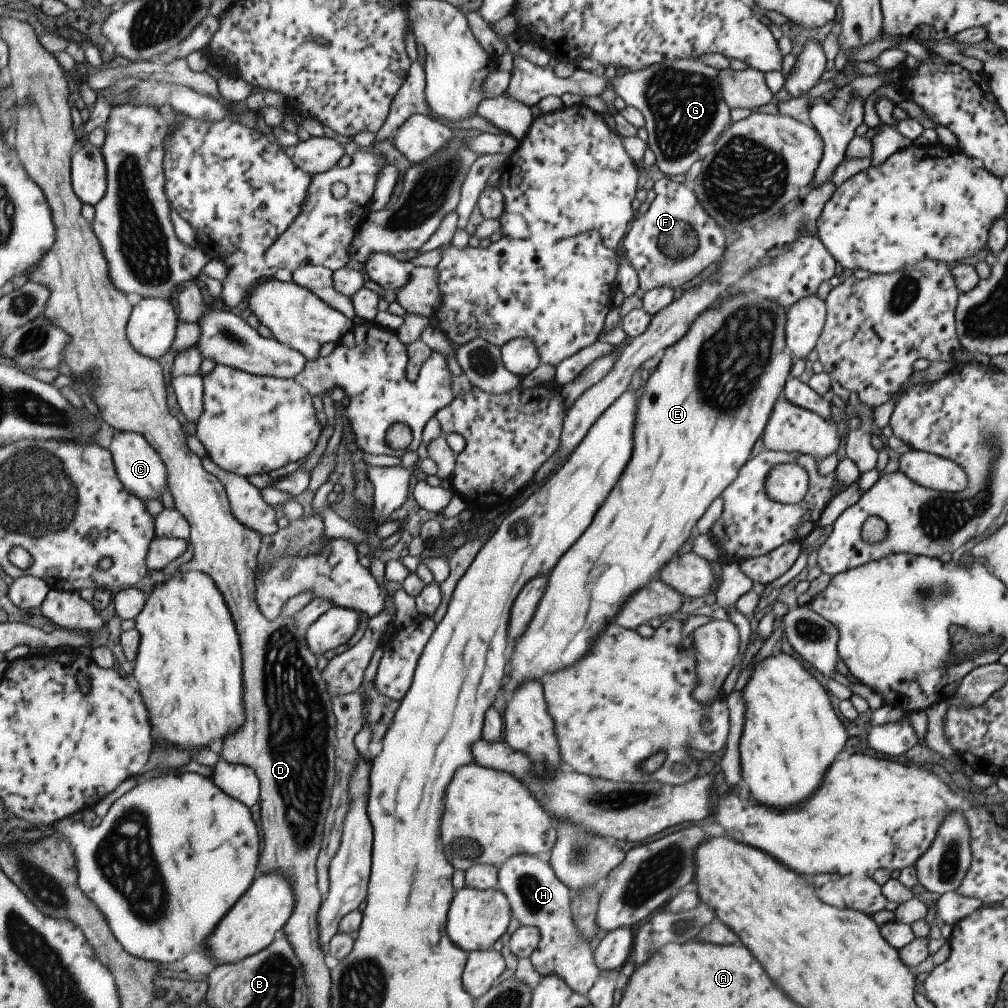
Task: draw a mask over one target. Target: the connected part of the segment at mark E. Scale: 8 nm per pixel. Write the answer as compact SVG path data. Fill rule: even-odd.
M735 294L733 298L725 298L721 300L717 306L707 307L697 318L689 325L685 334L681 336L676 343L670 344L663 351L663 356L659 363L649 375L643 386L639 389L636 396L635 416L633 424L633 452L631 458L627 462L627 466L623 468L617 484L609 490L609 496L603 500L603 504L597 508L591 524L587 526L587 530L567 548L567 552L557 560L557 564L553 566L553 570L549 572L549 580L545 586L545 592L535 608L535 616L531 618L527 630L523 632L523 636L515 642L513 648L513 658L511 658L511 678L510 688L525 682L525 680L533 680L539 678L545 672L555 672L561 670L569 664L573 664L575 660L579 660L587 650L591 640L597 636L597 632L603 628L603 624L607 624L615 612L619 610L619 606L623 604L625 598L629 598L637 588L645 586L651 578L655 578L657 570L675 556L675 552L679 550L679 546L687 540L695 520L705 512L705 508L715 496L719 497L725 487L736 477L740 466L749 458L749 451L753 443L763 432L765 423L770 415L774 402L778 399L786 378L789 376L789 368L793 363L792 354L789 347L785 344L784 324L786 319L786 308L777 304L774 300L757 298L752 294Z

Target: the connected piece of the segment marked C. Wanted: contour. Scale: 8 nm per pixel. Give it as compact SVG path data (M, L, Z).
M114 431L107 449L111 453L112 463L119 482L130 493L137 495L142 502L160 496L159 492L166 488L165 467L157 453L140 434L131 431Z

